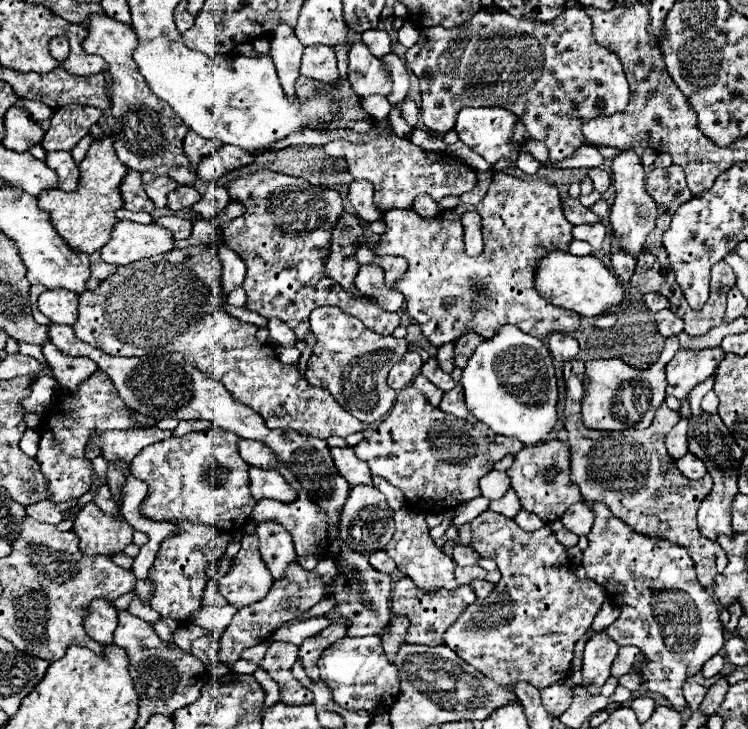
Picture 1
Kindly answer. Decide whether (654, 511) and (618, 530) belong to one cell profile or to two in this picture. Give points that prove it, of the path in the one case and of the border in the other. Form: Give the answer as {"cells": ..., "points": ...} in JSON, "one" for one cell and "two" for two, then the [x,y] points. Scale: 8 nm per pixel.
{"cells":"two","points":[[590,503],[602,502],[606,504],[619,520],[629,524],[635,532],[640,532],[652,539],[666,540],[668,543],[685,547],[689,554]]}

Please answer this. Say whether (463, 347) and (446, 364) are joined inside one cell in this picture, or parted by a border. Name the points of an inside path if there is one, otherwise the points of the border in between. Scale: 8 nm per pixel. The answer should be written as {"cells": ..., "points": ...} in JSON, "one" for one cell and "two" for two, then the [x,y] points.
{"cells":"two","points":[[453,343],[454,353],[452,359],[454,362],[454,367]]}

